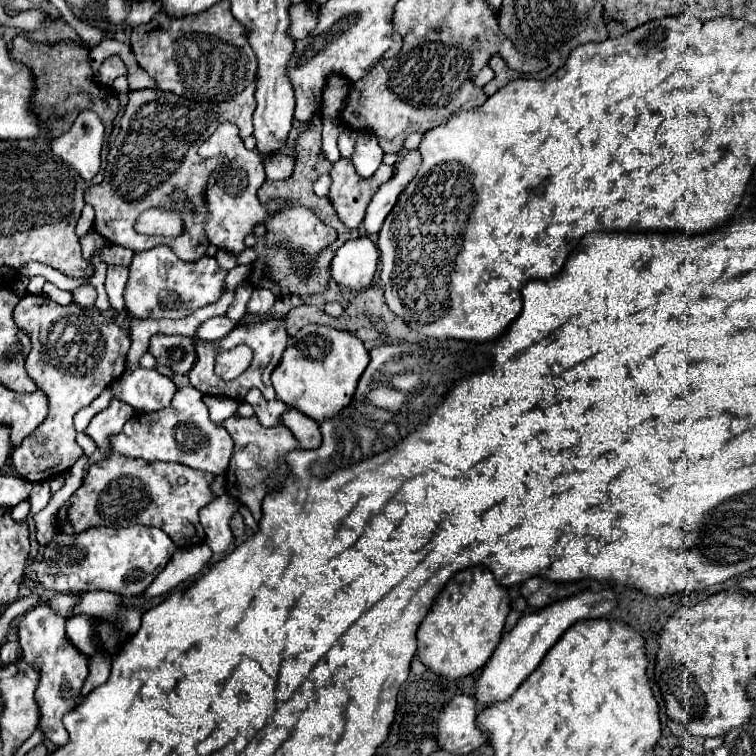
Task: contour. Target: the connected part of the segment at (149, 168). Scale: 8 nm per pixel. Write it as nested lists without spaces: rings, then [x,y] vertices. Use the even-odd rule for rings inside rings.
[[[254,83],[228,103],[198,103],[158,89],[130,91],[130,101],[120,121],[120,133],[110,143],[104,181],[100,185],[88,187],[84,193],[86,203],[90,203],[96,211],[94,231],[106,237],[110,243],[128,247],[134,253],[148,251],[156,245],[168,245],[180,261],[194,263],[204,257],[210,245],[204,231],[208,215],[204,193],[210,173],[214,173],[214,169],[224,163],[224,157],[202,159],[198,155],[198,145],[224,121],[236,123],[240,129],[240,137],[246,139],[248,135],[252,135],[254,129],[254,109]],[[174,185],[180,185],[186,191],[188,199],[196,199],[196,215],[190,211],[186,213],[186,227],[178,237],[140,235],[134,229],[134,221],[138,219],[138,215],[150,207],[168,207],[168,195],[174,191]]]

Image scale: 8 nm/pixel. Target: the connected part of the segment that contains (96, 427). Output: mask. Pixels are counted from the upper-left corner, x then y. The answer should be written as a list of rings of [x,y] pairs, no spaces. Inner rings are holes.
[[[110,401],[110,405],[106,409],[102,409],[86,427],[86,435],[90,435],[96,445],[102,451],[110,451],[108,445],[108,437],[112,433],[120,433],[122,427],[126,425],[126,421],[130,421],[130,417],[134,417],[134,411],[130,409],[130,405],[126,405],[124,401]]]

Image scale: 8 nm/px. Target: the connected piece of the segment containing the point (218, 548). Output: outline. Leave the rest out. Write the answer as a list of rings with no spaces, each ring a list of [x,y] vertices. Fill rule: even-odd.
[[[224,493],[216,497],[214,503],[206,505],[200,511],[200,523],[206,533],[206,543],[214,553],[226,553],[234,541],[234,533],[230,529],[230,517],[240,509],[238,499]]]

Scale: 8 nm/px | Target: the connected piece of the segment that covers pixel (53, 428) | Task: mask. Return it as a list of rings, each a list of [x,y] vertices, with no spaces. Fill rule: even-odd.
[[[26,295],[14,309],[14,319],[20,329],[24,329],[32,339],[32,351],[26,359],[26,371],[48,395],[50,411],[42,425],[38,425],[18,447],[12,451],[12,463],[20,477],[38,483],[62,475],[68,471],[78,457],[82,457],[82,447],[76,443],[74,415],[92,403],[94,397],[102,393],[112,381],[116,381],[126,367],[126,353],[130,349],[130,337],[124,329],[116,325],[116,321],[98,311],[96,307],[80,307],[70,303],[66,307],[56,305],[42,295]],[[78,355],[88,355],[96,359],[94,367],[86,373],[72,373],[70,361],[78,359]]]

